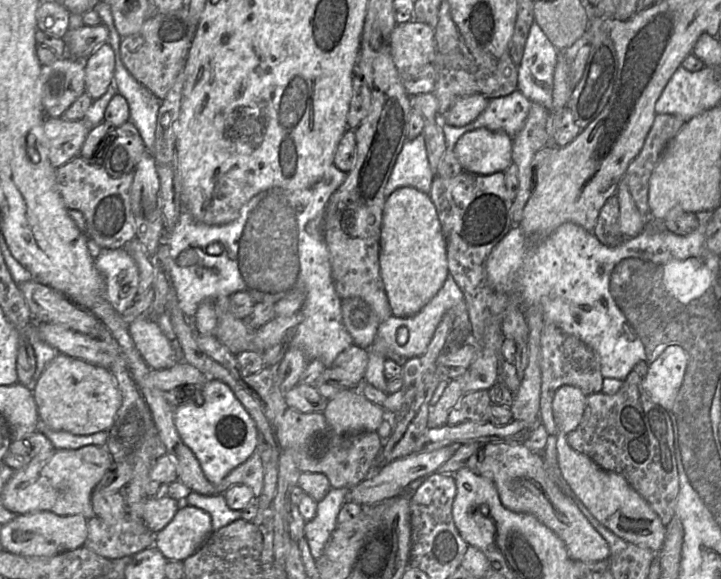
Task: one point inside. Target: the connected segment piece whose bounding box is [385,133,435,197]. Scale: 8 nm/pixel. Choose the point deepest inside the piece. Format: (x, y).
(412, 169)

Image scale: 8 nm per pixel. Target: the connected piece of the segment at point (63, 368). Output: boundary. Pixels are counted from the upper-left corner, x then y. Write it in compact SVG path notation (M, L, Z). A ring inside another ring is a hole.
M58 353L45 367L33 390L39 421L50 429L74 435L108 431L122 397L112 373L100 366Z

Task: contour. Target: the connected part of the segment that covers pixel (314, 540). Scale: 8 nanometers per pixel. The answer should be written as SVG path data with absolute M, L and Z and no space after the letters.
M331 488L326 496L317 502L315 517L305 523L304 537L314 560L322 555L326 543L337 528L338 514L345 504L344 498L351 488Z

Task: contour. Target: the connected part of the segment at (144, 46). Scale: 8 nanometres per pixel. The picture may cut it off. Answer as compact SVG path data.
M186 5L168 13L155 12L147 18L138 32L122 37L120 43L122 61L140 84L163 101L185 67L196 29L197 26L192 23Z

